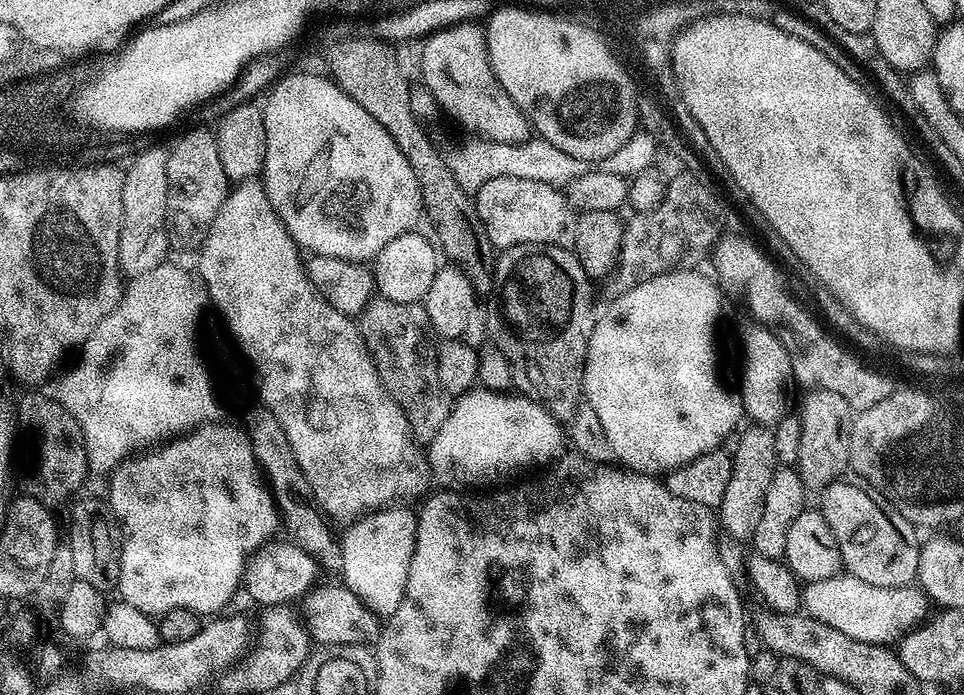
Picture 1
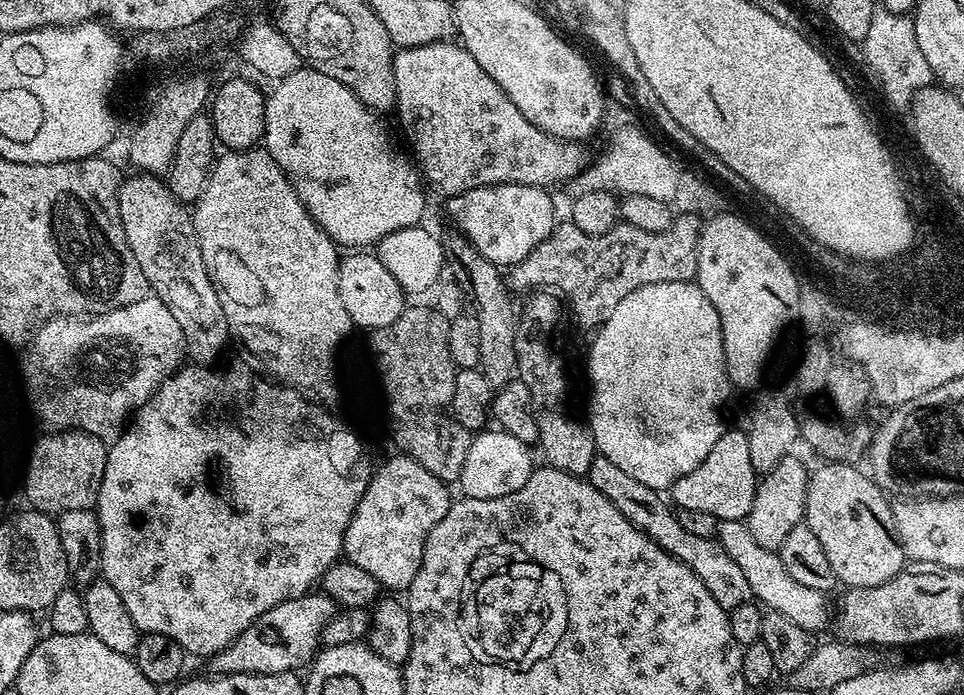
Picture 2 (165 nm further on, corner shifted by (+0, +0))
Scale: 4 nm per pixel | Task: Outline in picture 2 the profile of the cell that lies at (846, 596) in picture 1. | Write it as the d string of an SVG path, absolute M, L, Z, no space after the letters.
M744 520L720 521L718 543L726 554L730 554L730 558L734 558L734 562L738 562L738 566L746 574L746 580L750 582L753 597L765 609L790 618L790 622L802 626L810 634L816 634L819 628L827 626L829 597L810 586L804 586L802 582L796 582L776 552L766 550L758 546L758 542L754 542Z

